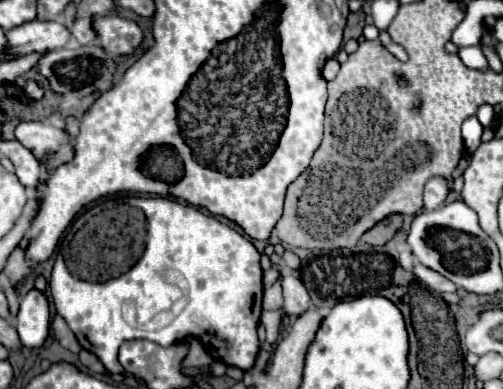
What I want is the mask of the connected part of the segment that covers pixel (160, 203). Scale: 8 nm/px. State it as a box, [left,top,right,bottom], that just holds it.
[50,195,262,373]

